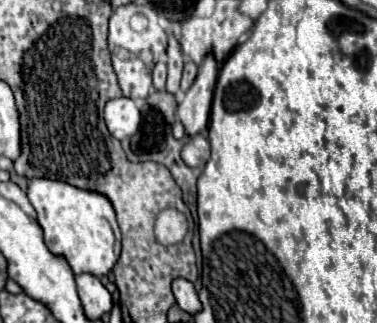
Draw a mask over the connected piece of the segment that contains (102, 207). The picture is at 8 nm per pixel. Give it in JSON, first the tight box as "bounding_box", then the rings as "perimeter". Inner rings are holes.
{"bounding_box":[26,178,122,276],"perimeter":[[[32,178],[26,192],[38,214],[48,250],[54,256],[64,256],[74,274],[108,276],[122,249],[122,235],[110,200],[98,192],[78,190],[66,182],[48,178]]]}

